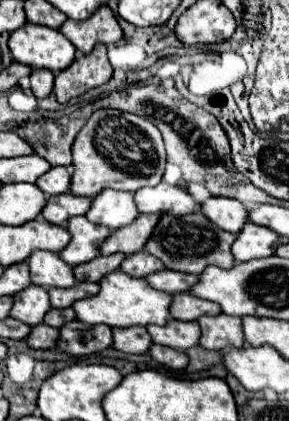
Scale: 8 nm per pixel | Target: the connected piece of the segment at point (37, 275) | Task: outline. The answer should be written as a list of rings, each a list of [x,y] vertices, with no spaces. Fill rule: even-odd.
[[[35,251],[31,259],[27,259],[31,269],[31,283],[41,287],[73,287],[73,267],[59,259],[59,255],[51,251]]]

